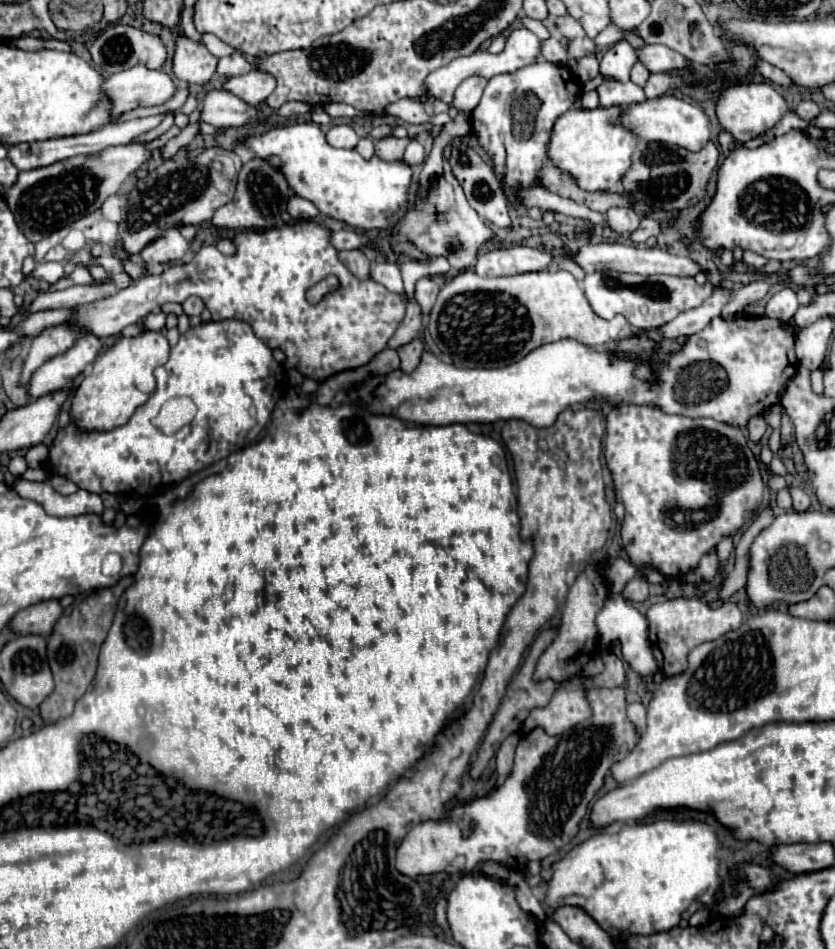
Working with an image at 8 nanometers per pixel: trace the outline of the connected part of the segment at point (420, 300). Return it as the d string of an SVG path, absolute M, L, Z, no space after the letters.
M420 279L420 281L416 283L414 299L416 299L416 303L420 305L424 317L430 313L432 305L434 305L434 301L436 301L436 295L438 295L438 285L432 283L430 279Z

